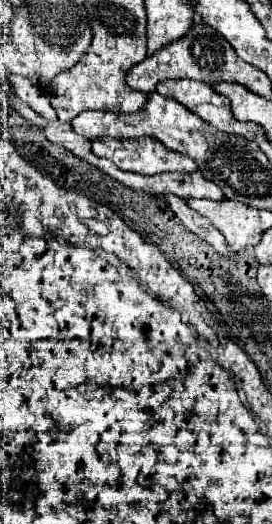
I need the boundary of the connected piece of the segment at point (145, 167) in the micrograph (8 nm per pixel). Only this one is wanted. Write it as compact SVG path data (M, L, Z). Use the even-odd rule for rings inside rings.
M101 138L93 142L93 152L99 158L109 158L121 170L137 172L145 176L161 172L193 172L197 164L193 158L167 150L155 138L147 140L115 140Z

